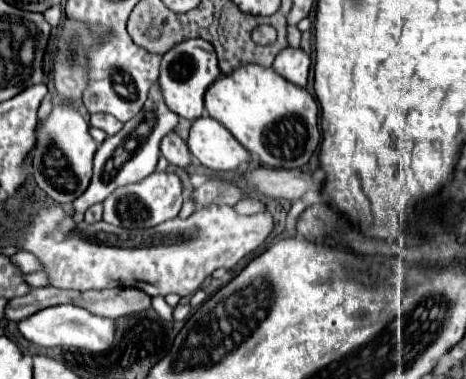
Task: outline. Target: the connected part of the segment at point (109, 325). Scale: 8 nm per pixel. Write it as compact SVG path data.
M55 305L19 321L19 331L27 341L41 347L79 347L99 353L111 347L115 339L115 321L95 317L77 305Z

